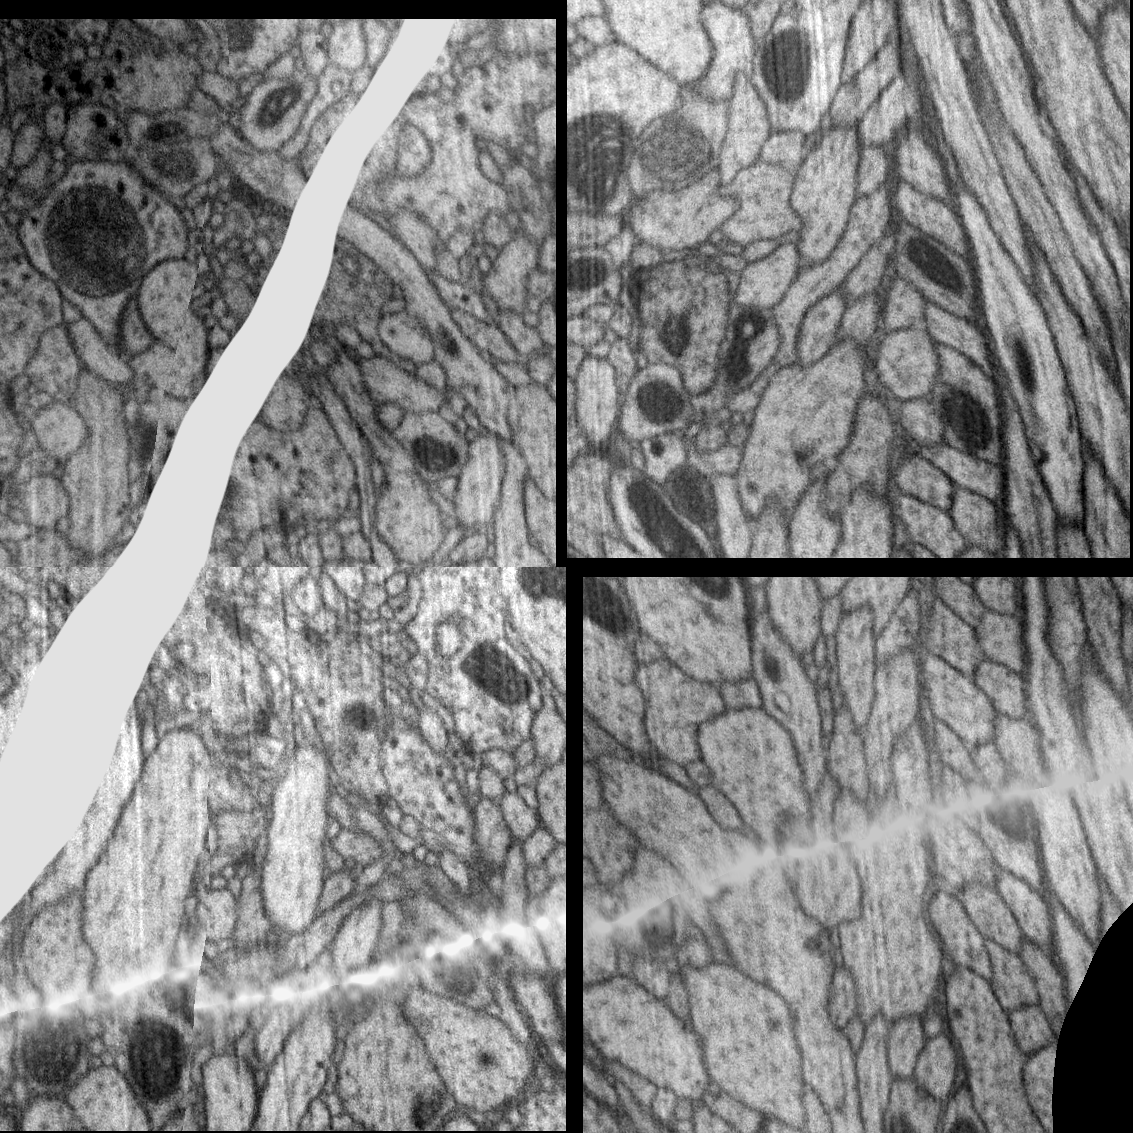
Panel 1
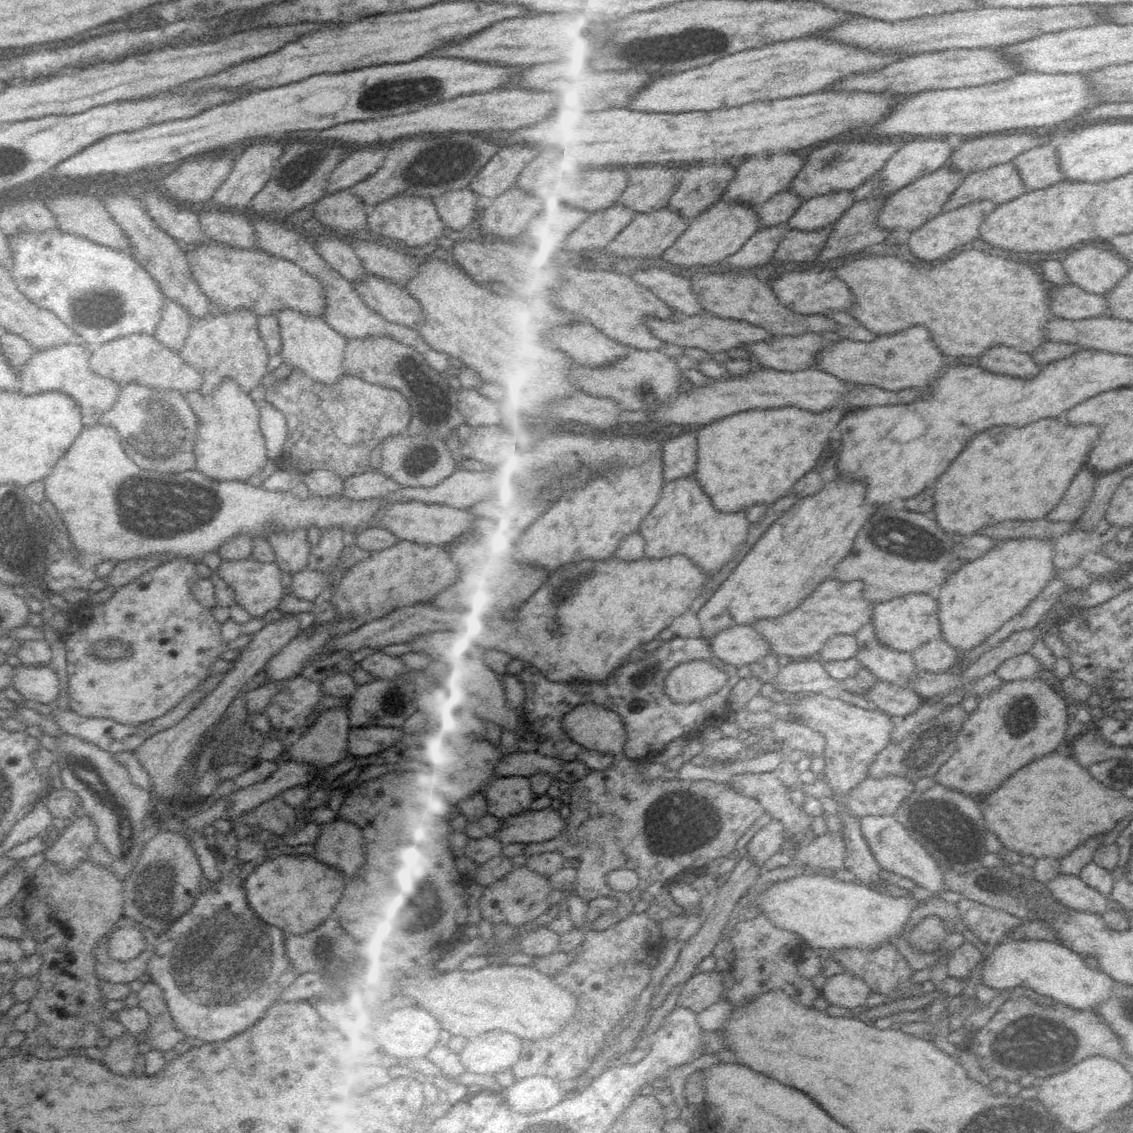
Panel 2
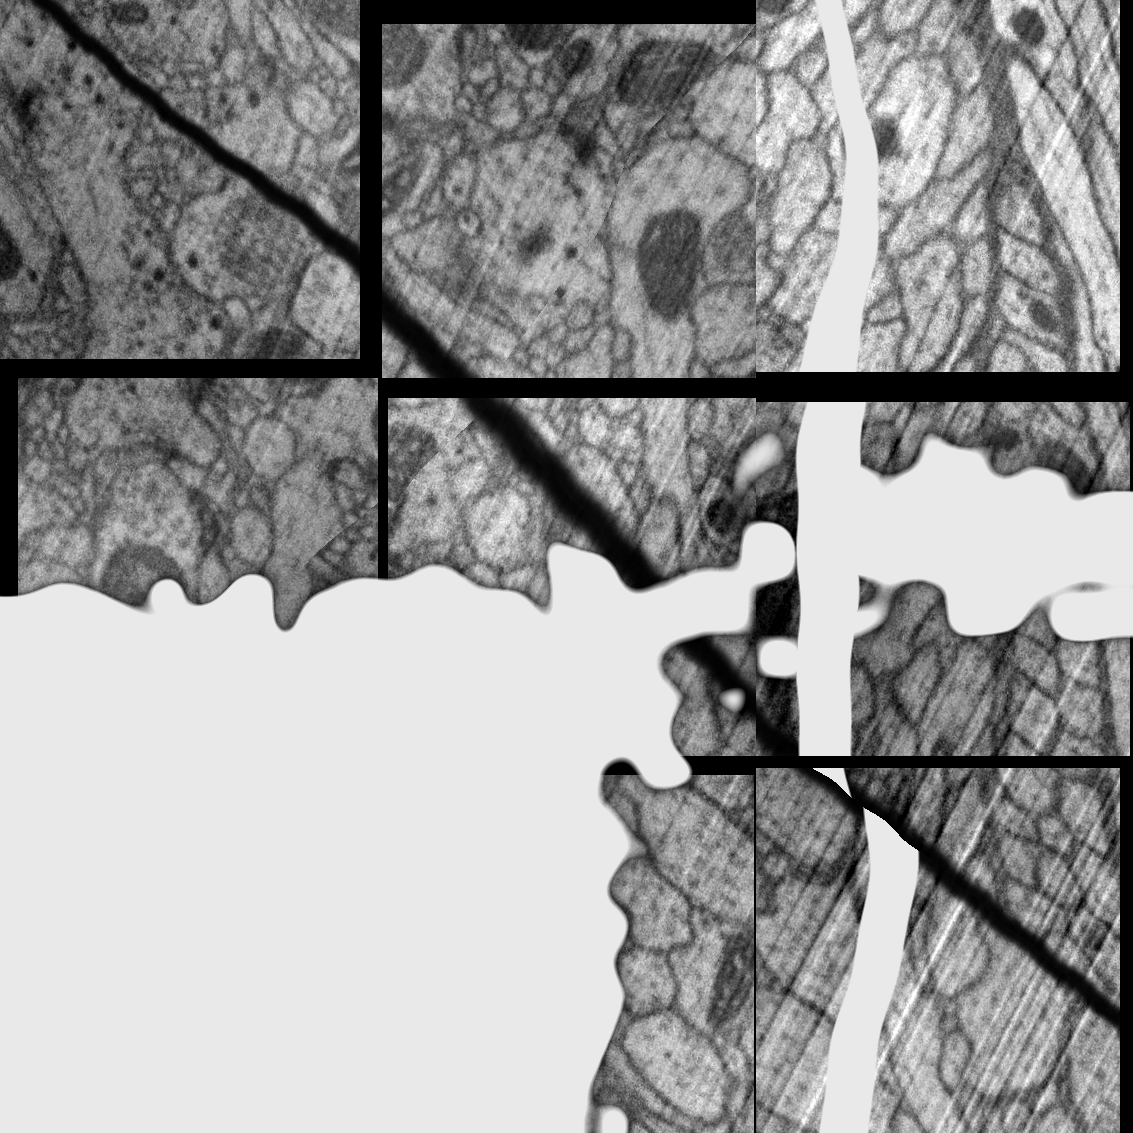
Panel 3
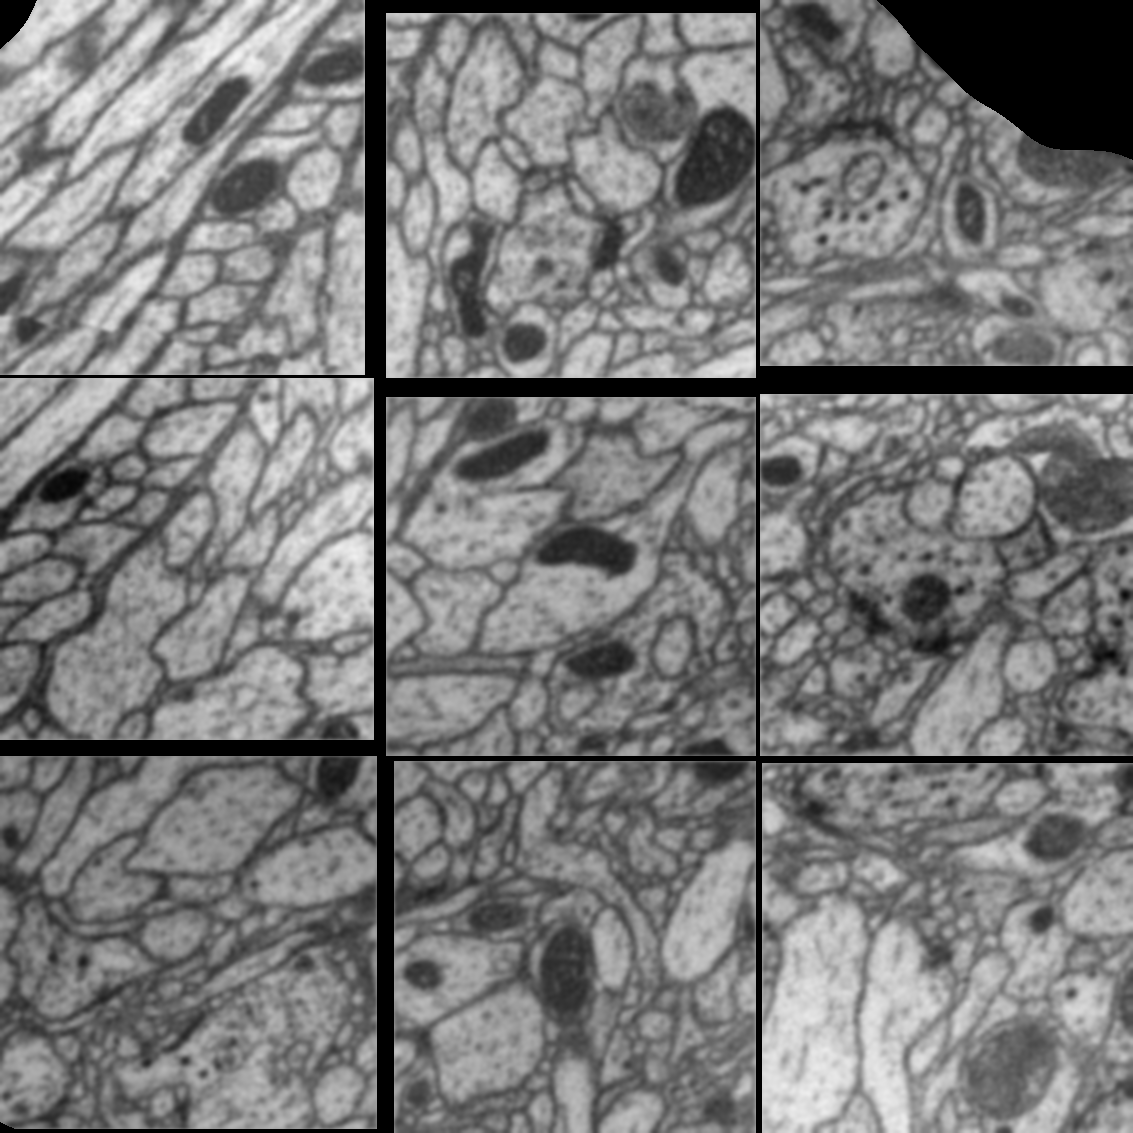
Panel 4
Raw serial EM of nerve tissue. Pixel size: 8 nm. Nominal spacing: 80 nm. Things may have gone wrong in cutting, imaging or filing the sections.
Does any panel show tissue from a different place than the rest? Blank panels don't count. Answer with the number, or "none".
none

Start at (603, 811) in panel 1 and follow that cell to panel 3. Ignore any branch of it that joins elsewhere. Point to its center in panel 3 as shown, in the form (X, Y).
(659, 916)

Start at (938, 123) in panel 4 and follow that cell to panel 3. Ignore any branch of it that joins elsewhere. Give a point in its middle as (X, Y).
(504, 115)

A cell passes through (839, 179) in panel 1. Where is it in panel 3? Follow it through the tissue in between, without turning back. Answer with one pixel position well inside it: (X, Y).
(929, 280)

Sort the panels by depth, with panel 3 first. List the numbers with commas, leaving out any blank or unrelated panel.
3, 2, 4, 1

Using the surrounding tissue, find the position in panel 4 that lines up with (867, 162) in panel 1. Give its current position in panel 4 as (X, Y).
(459, 27)

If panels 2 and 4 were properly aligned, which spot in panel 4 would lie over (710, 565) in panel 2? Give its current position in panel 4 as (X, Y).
(479, 649)

